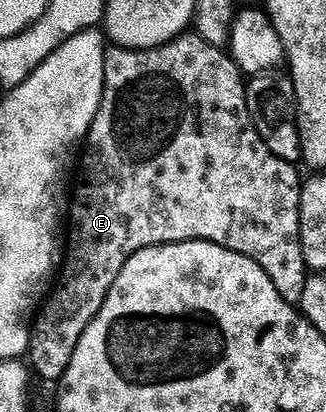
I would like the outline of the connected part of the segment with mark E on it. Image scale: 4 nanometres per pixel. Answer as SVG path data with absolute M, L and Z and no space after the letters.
M196 33L179 35L170 43L165 43L162 47L154 47L150 51L133 51L127 47L115 46L111 46L107 50L104 93L100 101L100 109L92 121L92 129L86 135L84 154L80 159L82 180L79 181L75 191L73 188L74 204L71 207L69 204L68 207L70 248L67 251L65 248L64 262L61 264L60 278L57 280L56 286L49 292L44 306L37 312L32 323L28 363L36 375L38 373L42 378L47 379L51 385L62 380L72 361L72 353L76 353L76 345L80 341L84 329L88 329L90 322L100 313L112 285L116 285L116 277L120 277L126 262L136 253L149 247L160 247L163 243L187 243L199 239L205 243L215 243L224 249L235 251L237 255L243 255L256 261L256 265L260 265L260 269L264 269L264 273L268 273L268 277L272 277L272 285L276 285L280 297L284 297L284 301L295 305L301 304L308 278L308 268L302 252L302 226L300 225L304 179L303 176L298 176L299 168L295 164L276 157L276 153L272 153L272 149L268 149L268 145L264 145L264 137L260 137L260 133L256 133L256 125L252 125L252 117L248 113L246 85L247 80L244 78L244 73L233 58L223 48L212 46Z

